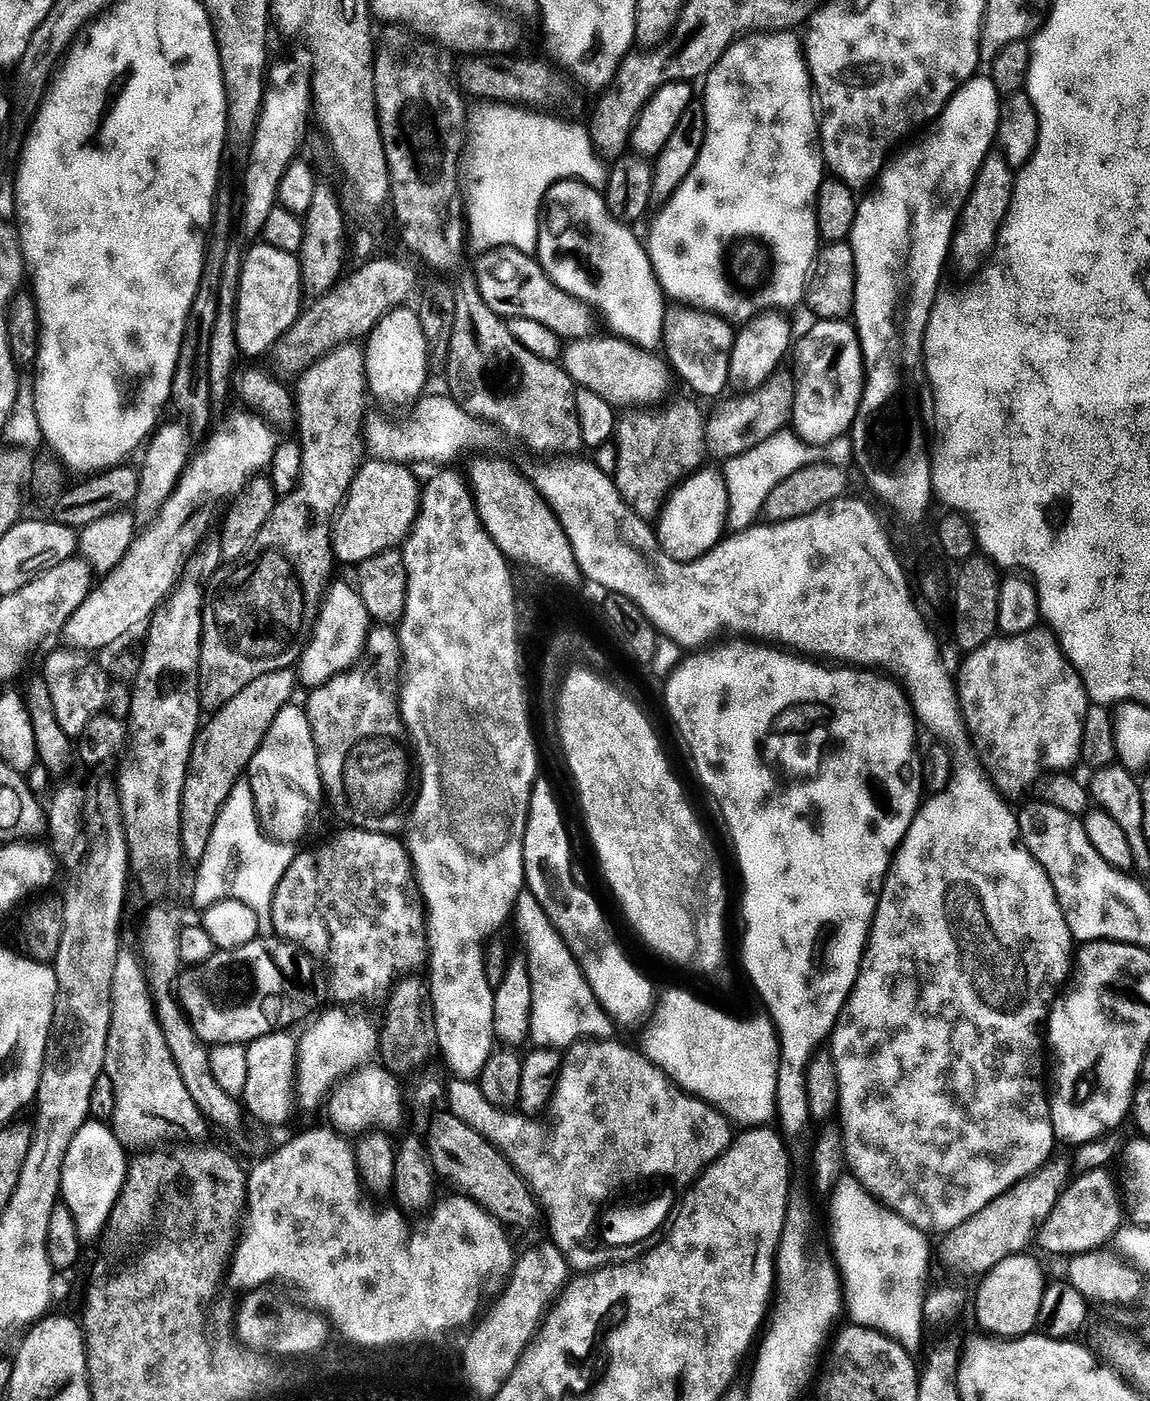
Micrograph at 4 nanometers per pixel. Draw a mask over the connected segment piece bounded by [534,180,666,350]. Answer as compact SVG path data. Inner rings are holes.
M560 180L548 192L546 207L542 212L542 227L540 229L540 237L536 243L535 257L540 261L540 265L544 267L544 273L550 278L550 282L554 282L554 286L558 286L558 290L562 290L570 295L576 301L587 306L589 309L598 311L604 315L604 320L609 324L611 331L619 336L621 340L628 340L631 344L637 344L639 348L647 348L656 350L661 347L664 338L664 317L666 315L666 297L660 287L660 283L656 281L656 271L652 268L652 263L648 257L647 251L642 250L642 244L636 241L636 236L631 232L629 225L625 221L618 218L617 213L613 212L607 199L597 189L590 184L585 184L583 180Z

